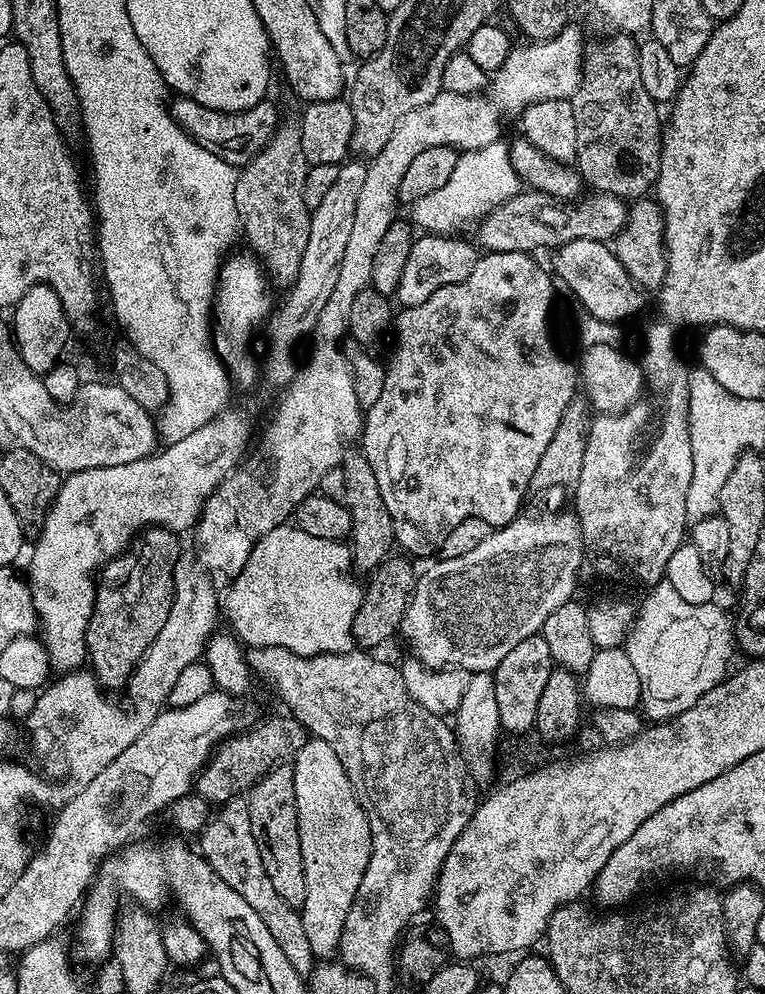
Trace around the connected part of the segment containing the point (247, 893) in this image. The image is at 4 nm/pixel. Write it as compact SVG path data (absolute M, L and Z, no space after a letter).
M237 798L219 805L211 813L210 819L198 834L198 851L205 862L254 909L254 914L266 922L274 942L278 942L282 954L286 954L286 962L294 966L301 978L312 975L314 957L310 950L310 942L306 939L306 930L302 927L300 912L291 908L274 890L270 883L270 874L266 874L266 866L262 866L262 854L258 850L258 842L254 838L254 830L250 830L250 810L247 799Z

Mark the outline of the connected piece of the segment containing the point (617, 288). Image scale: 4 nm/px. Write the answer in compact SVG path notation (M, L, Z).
M578 238L574 242L566 242L555 249L556 271L555 278L562 279L568 284L569 293L584 300L582 308L598 319L606 322L625 322L635 312L644 308L644 296L640 285L633 282L630 274L618 262L615 251L605 241Z

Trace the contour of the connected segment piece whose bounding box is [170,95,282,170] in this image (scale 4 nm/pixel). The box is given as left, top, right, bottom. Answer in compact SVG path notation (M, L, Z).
M177 95L175 99L176 101L171 101L170 104L174 122L178 122L183 132L194 142L198 142L202 150L210 150L214 158L222 158L222 162L233 164L238 170L249 164L268 145L282 123L279 110L268 98L241 112L223 112L207 108L182 95Z

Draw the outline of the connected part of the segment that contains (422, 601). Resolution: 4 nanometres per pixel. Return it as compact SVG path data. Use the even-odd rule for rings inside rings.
M575 511L568 512L544 512L541 516L527 516L521 514L508 523L504 528L497 528L487 536L479 546L474 546L474 550L469 550L467 554L461 554L459 558L440 558L429 566L425 572L421 571L416 578L416 586L412 589L412 595L408 598L408 609L400 623L399 635L408 639L408 644L412 647L411 655L418 659L427 668L432 669L450 669L463 668L468 673L473 672L491 672L495 673L496 667L522 642L525 638L537 635L540 628L550 618L550 613L558 610L562 602L573 599L576 588L576 579L580 576L580 567L583 569L586 564L586 553L584 550L584 539L580 533L580 522L576 518Z

